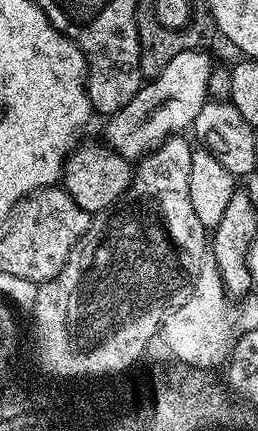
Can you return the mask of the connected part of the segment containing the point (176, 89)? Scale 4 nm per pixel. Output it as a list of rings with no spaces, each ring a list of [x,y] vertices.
[[[192,47],[175,55],[160,75],[142,84],[127,107],[108,118],[109,126],[105,129],[104,138],[108,148],[126,159],[137,159],[156,150],[170,135],[192,126],[195,115],[199,115],[205,105],[205,88],[209,85],[209,57],[198,49]]]

